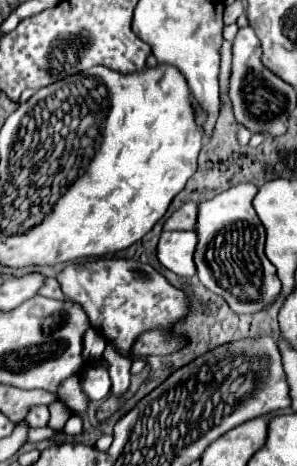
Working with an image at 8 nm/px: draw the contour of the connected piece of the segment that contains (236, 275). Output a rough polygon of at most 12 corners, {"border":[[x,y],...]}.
{"border":[[245,182],[199,204],[197,276],[235,312],[281,286]]}

